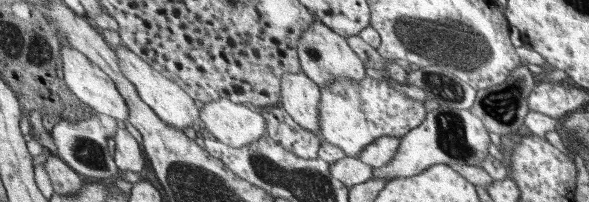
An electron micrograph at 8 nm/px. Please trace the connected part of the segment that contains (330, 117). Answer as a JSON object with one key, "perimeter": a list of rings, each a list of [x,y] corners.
{"perimeter":[[[366,76],[363,80],[338,78],[329,86],[321,86],[321,137],[342,148],[347,156],[357,157],[378,139],[387,136],[405,137],[423,124],[427,108],[423,101],[413,100],[384,81]]]}

